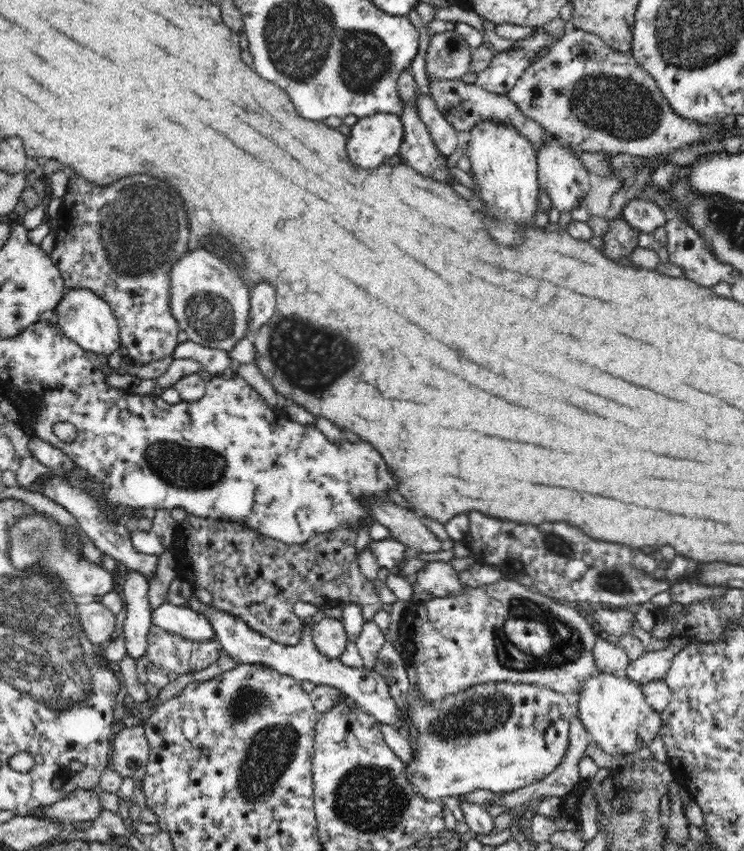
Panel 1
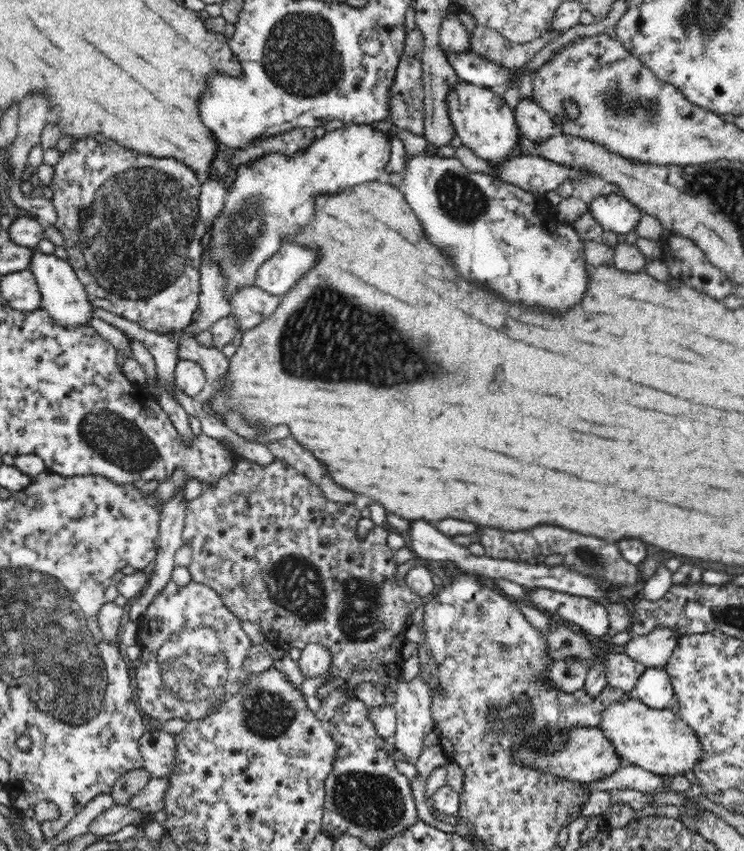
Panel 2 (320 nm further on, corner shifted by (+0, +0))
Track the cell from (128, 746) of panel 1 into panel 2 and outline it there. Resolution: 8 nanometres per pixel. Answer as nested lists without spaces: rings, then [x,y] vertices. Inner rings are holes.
[[[148,727],[139,743],[143,769],[156,778],[168,777],[177,763],[175,735]]]

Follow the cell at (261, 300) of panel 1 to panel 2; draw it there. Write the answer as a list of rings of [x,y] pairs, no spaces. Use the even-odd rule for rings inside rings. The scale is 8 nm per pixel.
[[[283,244],[256,273],[255,285],[283,297],[300,279],[316,266],[316,252],[300,244]]]

